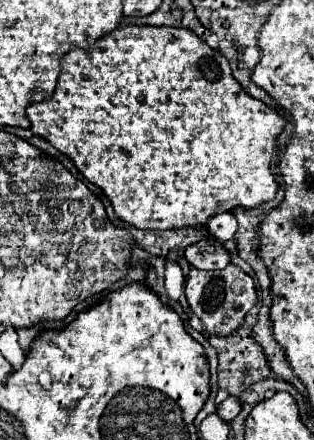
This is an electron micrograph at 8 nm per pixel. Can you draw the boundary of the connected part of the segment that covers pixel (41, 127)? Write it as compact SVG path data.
M124 26L96 40L90 46L90 50L72 48L66 56L62 56L60 66L62 72L58 76L58 84L52 98L38 104L30 104L26 110L26 116L32 124L30 130L36 136L48 140L58 152L66 154L74 162L78 172L108 196L120 220L142 230L176 230L176 228L190 228L190 226L196 228L196 226L206 226L208 220L220 212L232 212L234 208L250 210L268 200L274 200L278 184L274 180L270 164L276 154L278 136L284 130L286 120L274 108L248 96L242 90L242 86L234 80L228 60L218 50L212 50L194 32L186 28L164 28L164 26Z

